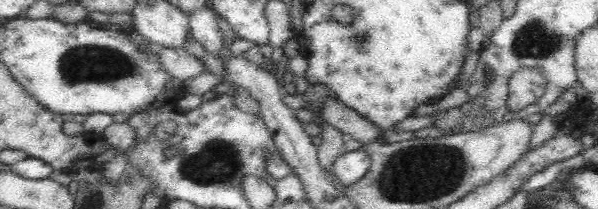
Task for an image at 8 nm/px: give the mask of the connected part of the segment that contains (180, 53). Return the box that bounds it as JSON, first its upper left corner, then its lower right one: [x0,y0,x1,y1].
[152,43,206,83]

